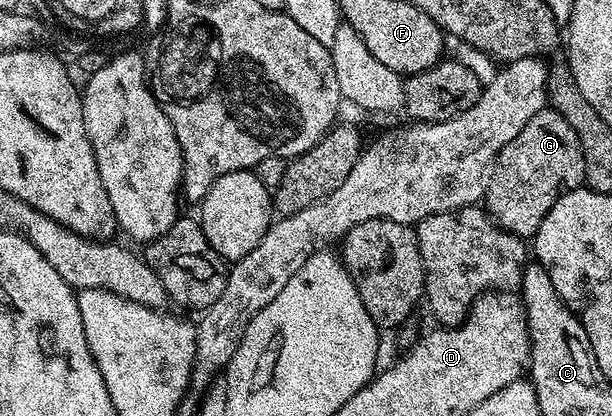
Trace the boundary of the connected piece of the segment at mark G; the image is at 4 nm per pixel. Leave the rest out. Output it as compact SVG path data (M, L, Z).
M546 109L535 113L527 125L502 151L497 154L496 160L491 168L491 174L487 179L485 198L483 200L484 210L488 211L490 219L504 231L510 231L513 235L531 237L543 225L543 217L555 205L555 201L563 192L576 191L585 183L585 162L583 161L583 149L579 145L579 137L567 121L563 121L561 114L552 109Z

